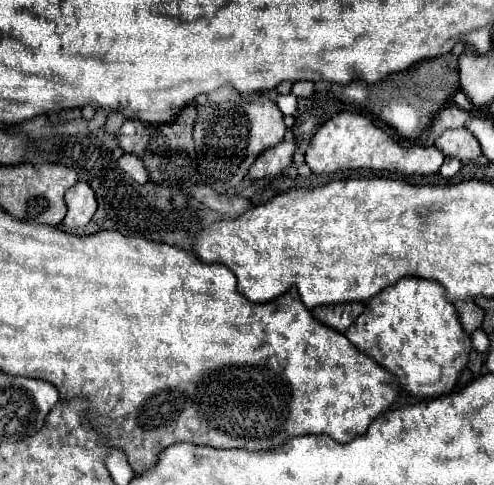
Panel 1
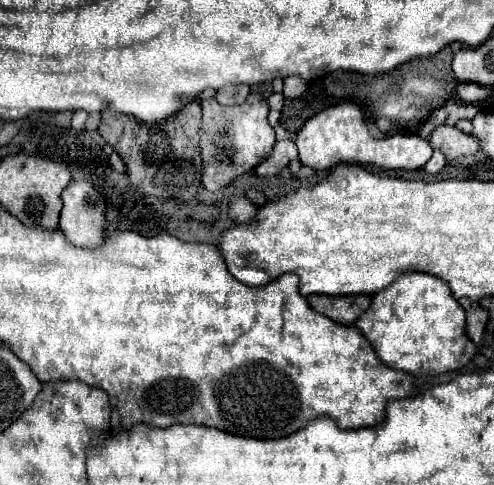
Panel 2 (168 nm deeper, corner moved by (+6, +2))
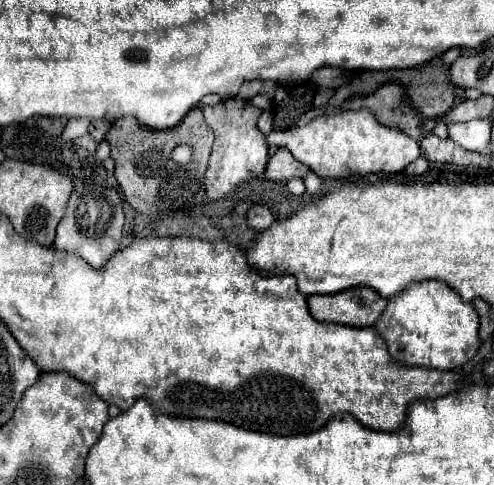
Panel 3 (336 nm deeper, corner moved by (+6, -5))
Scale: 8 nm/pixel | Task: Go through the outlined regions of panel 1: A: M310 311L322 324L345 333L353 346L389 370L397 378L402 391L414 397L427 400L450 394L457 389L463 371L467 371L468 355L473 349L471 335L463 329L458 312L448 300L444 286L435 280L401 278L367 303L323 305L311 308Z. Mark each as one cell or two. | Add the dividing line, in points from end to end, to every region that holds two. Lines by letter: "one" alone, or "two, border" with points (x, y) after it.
A: two, border (365, 303), (363, 310), (345, 332)

